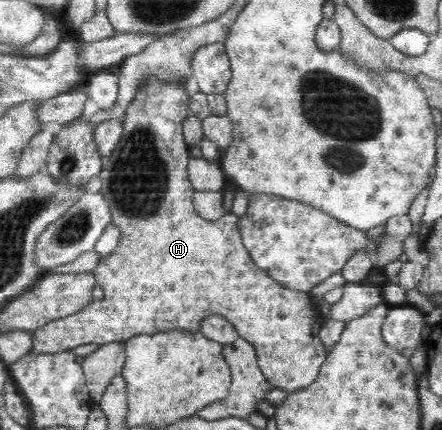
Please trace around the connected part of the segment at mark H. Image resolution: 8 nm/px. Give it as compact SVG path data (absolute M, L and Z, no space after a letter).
M157 77L147 79L138 89L135 98L128 104L124 113L123 134L121 140L116 144L115 150L110 154L110 160L105 164L105 168L101 169L100 176L103 178L103 196L107 196L107 205L111 210L111 224L117 226L121 231L121 240L119 246L108 256L101 258L97 267L91 272L97 284L104 290L104 297L101 300L91 302L87 308L81 312L61 320L55 320L45 324L43 328L32 331L32 354L55 354L56 352L69 351L76 346L84 344L107 344L109 342L120 341L133 338L137 335L154 335L161 331L189 331L191 334L198 334L199 327L207 316L223 316L228 323L233 324L239 338L247 340L256 350L256 357L259 368L265 375L267 382L272 388L280 388L288 393L295 392L301 388L309 386L318 376L321 365L325 362L325 347L319 338L319 330L323 328L323 319L315 306L313 297L310 297L305 291L293 290L275 282L269 275L259 268L249 255L249 252L243 245L241 232L238 227L239 217L235 214L224 215L219 221L207 221L205 218L198 216L194 210L193 196L196 192L191 183L189 183L189 175L187 175L187 165L189 162L189 147L184 141L185 135L182 122L189 115L189 93L185 89L185 85L181 83L165 83Z

